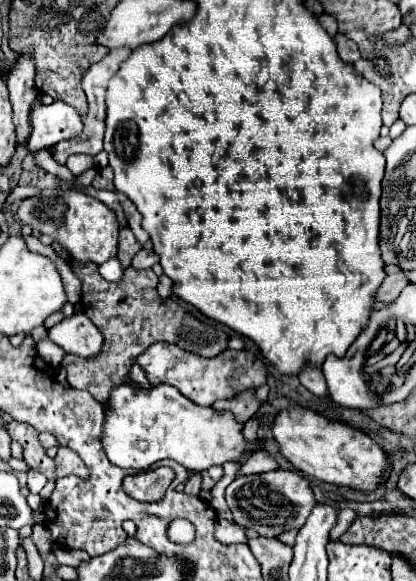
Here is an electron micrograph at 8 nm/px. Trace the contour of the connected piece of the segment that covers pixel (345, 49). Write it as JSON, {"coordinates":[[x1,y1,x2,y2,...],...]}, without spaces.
{"coordinates":[[337,35,335,41,337,41,337,53,339,53,339,57,341,57,343,61,355,63,355,61,359,59,359,49,355,47,355,43,343,39,343,35]]}

